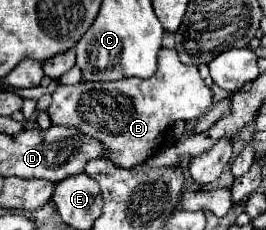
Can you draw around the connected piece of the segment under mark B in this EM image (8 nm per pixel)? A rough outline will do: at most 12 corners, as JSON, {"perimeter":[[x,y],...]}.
{"perimeter":[[161,49],[149,79],[59,85],[49,117],[135,167],[213,91]]}

